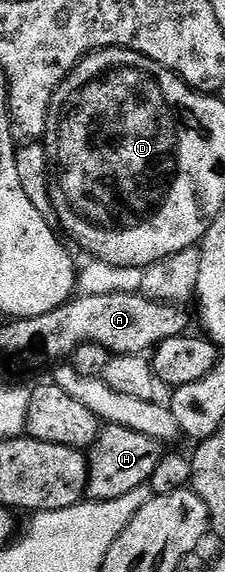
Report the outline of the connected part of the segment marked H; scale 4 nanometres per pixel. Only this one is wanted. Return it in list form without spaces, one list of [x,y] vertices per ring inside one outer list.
[[[113,423],[101,426],[100,434],[87,452],[87,498],[105,503],[111,499],[126,497],[126,493],[147,485],[150,477],[154,477],[154,469],[157,468],[158,461],[162,461],[164,454],[165,448],[154,437],[134,433],[134,429],[126,429]]]

